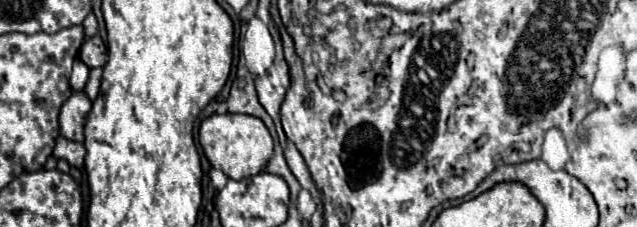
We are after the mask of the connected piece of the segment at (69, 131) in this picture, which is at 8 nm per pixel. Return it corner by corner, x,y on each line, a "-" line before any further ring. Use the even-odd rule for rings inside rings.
85,92
73,94
61,108
59,114
59,128
61,136
67,140
83,142
85,138
85,116
89,114
91,100
87,98

